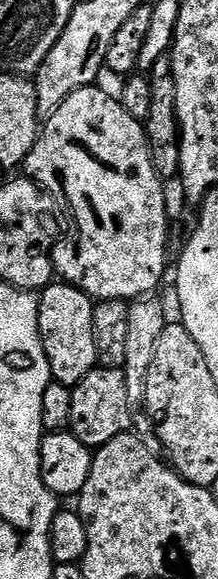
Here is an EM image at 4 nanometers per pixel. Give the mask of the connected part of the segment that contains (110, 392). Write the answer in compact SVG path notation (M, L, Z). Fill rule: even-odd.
M97 367L81 379L71 390L73 395L73 415L69 432L81 439L88 449L99 449L109 439L117 439L117 435L130 433L133 429L133 402L129 399L127 375L121 369L104 369Z

